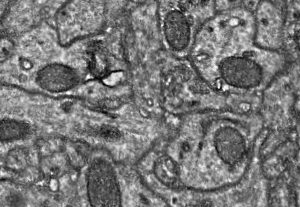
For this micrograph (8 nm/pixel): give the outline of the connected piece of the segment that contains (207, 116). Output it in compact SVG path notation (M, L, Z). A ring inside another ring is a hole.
M229 110L192 112L180 116L180 125L164 153L177 166L177 180L186 188L210 191L236 184L245 174L256 136L264 128L259 113L237 114Z

